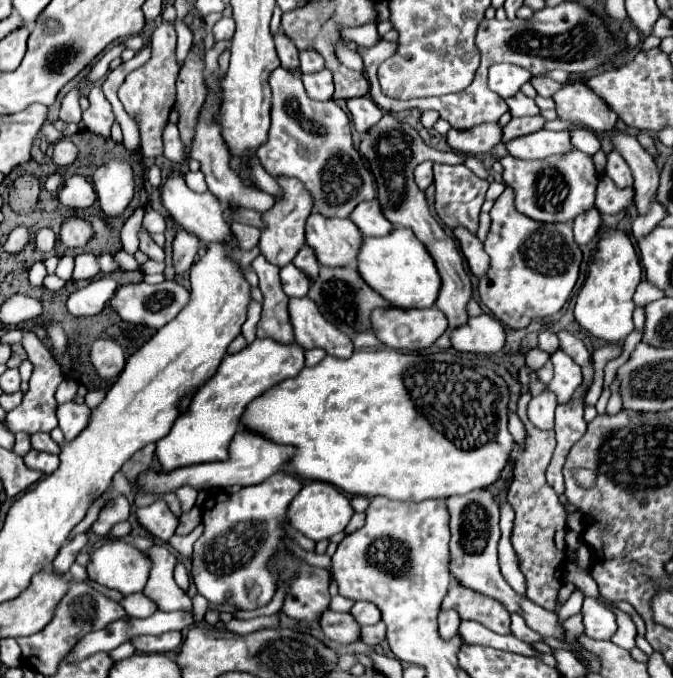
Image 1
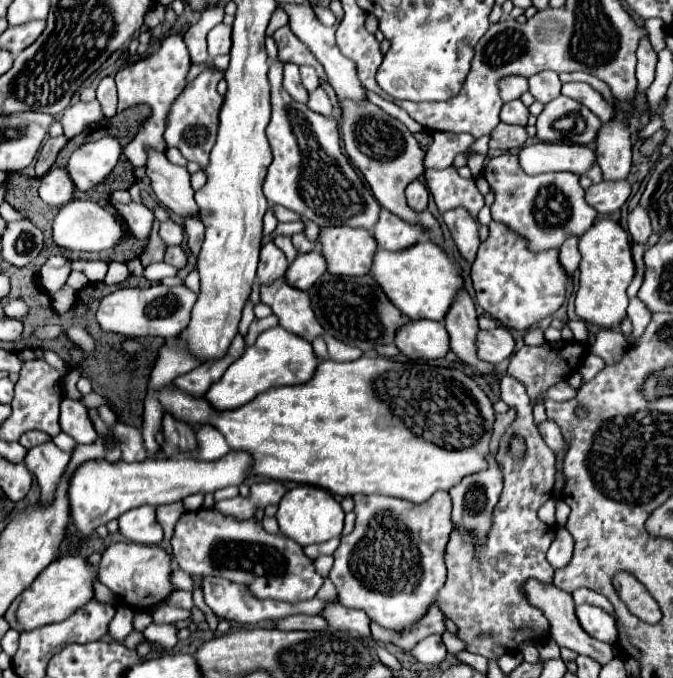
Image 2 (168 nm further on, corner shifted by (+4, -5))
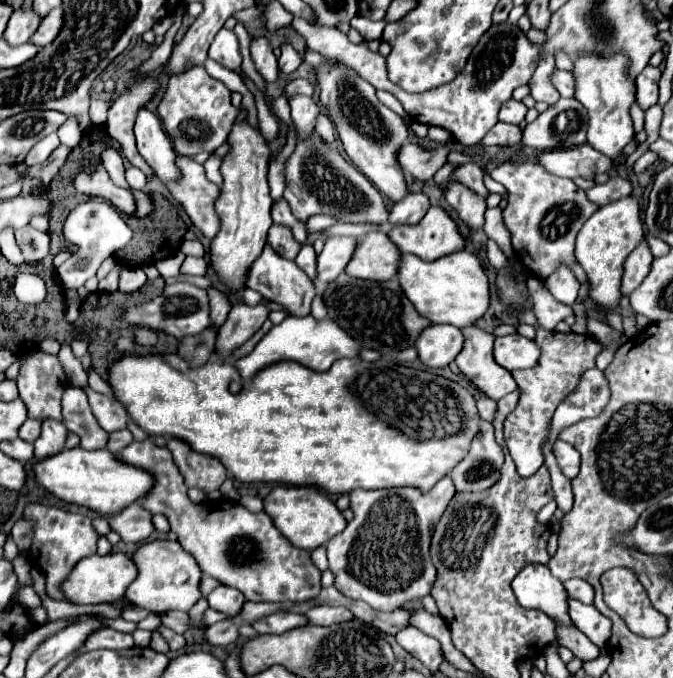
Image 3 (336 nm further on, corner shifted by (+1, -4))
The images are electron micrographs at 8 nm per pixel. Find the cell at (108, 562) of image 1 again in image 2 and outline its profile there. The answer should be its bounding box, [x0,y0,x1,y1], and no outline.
[99,542,177,612]

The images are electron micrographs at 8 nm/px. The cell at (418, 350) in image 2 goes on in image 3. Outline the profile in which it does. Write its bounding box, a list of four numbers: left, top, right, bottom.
[416,325,462,367]

